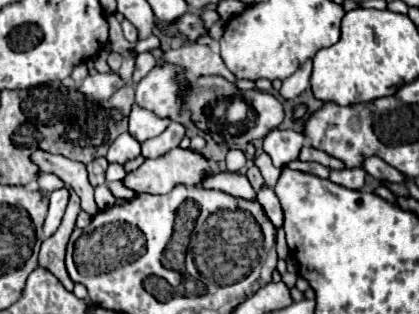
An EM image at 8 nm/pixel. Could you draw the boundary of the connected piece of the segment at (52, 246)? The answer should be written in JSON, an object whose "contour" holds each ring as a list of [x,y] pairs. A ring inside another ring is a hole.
{"contour":[[[68,186],[68,192],[70,192],[70,200],[68,200],[66,212],[64,212],[64,220],[62,220],[60,228],[56,230],[56,234],[42,242],[42,248],[40,248],[40,254],[38,254],[38,264],[44,266],[48,272],[52,272],[62,282],[62,286],[68,292],[72,292],[74,290],[74,282],[70,280],[70,276],[66,272],[64,252],[66,252],[68,238],[70,238],[70,234],[74,230],[76,216],[80,212],[80,200],[78,200],[78,196],[74,194],[74,190],[70,186]]]}

